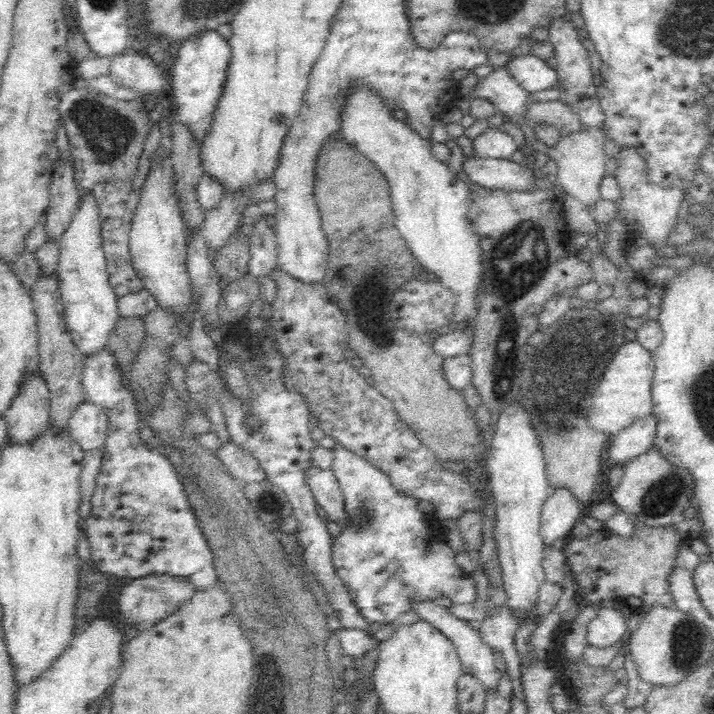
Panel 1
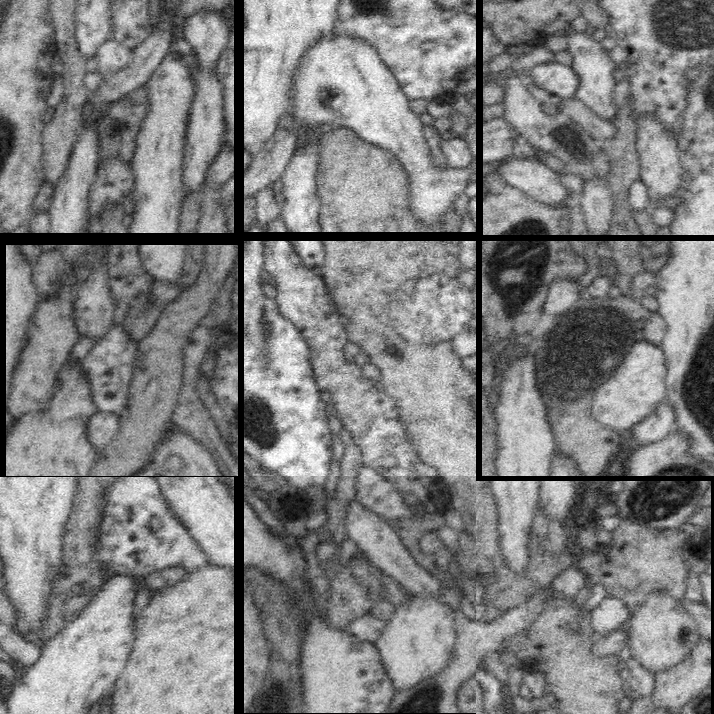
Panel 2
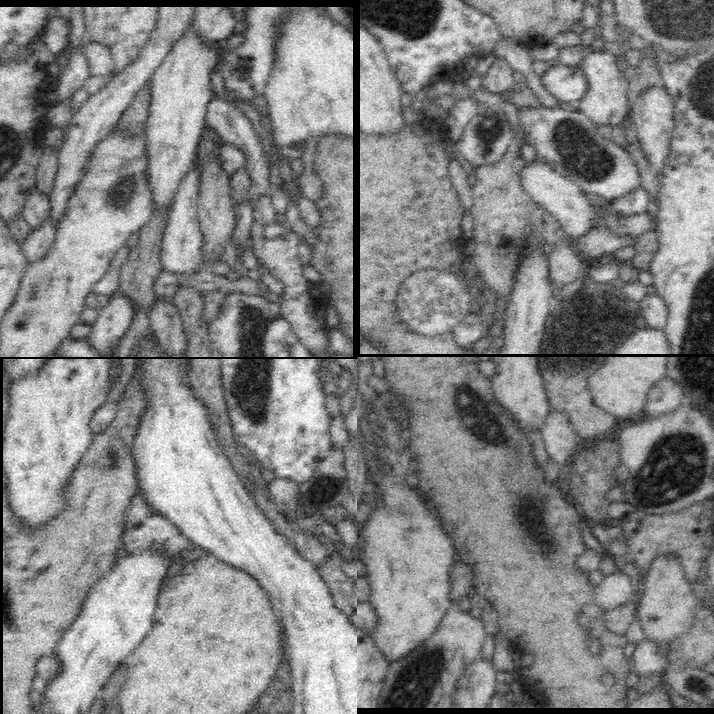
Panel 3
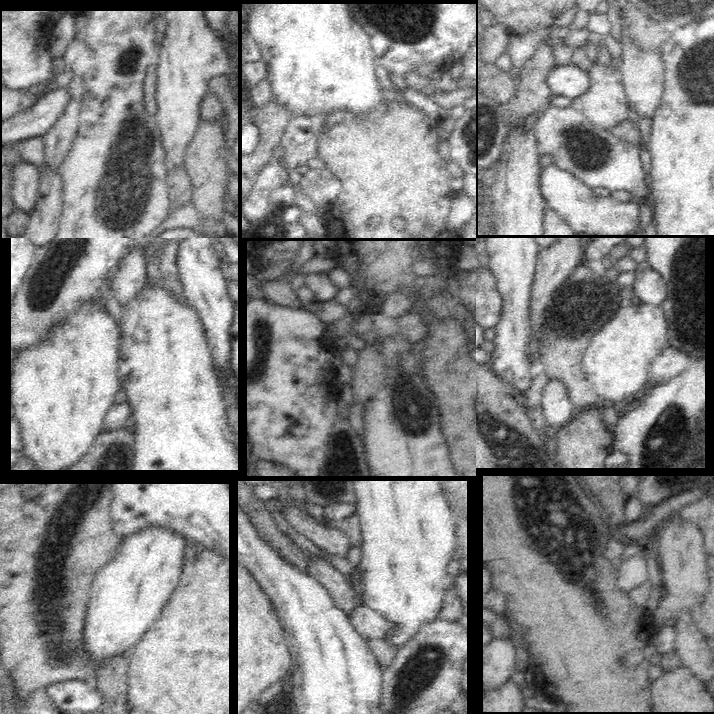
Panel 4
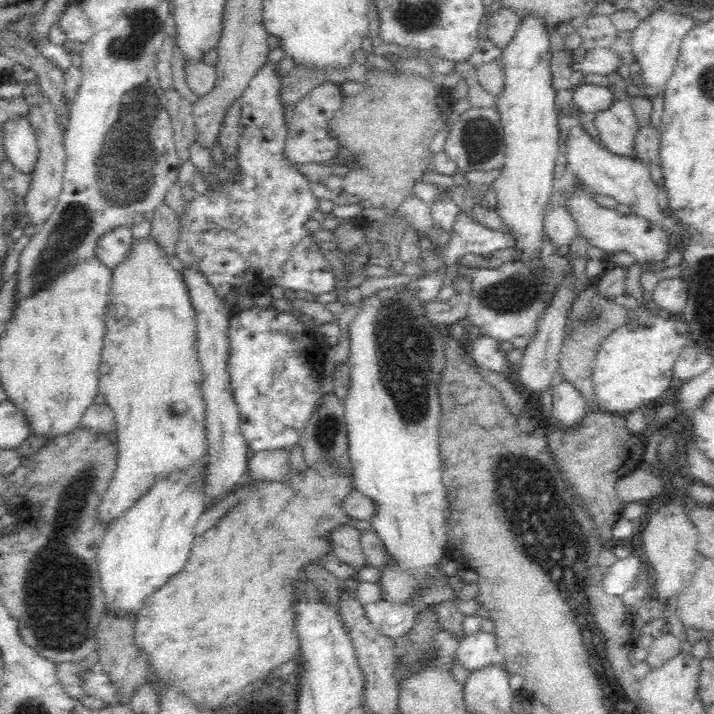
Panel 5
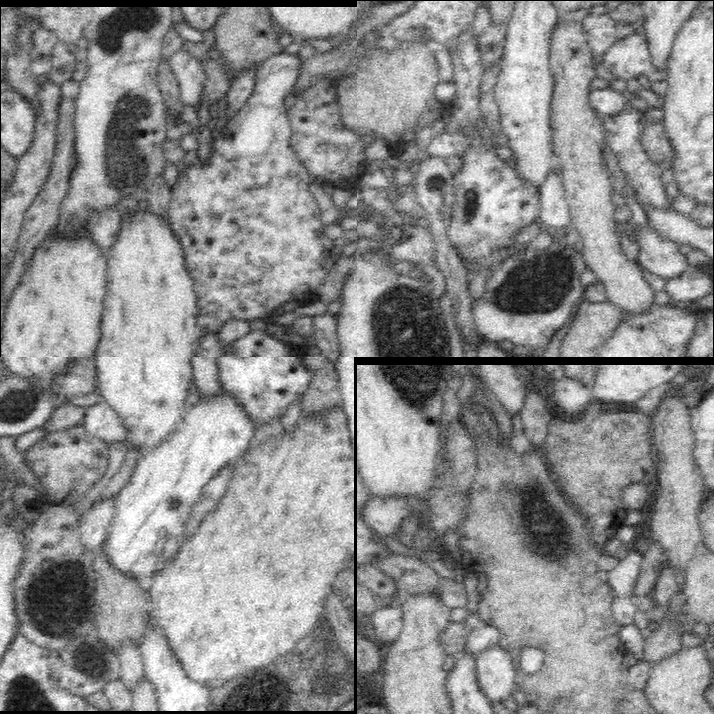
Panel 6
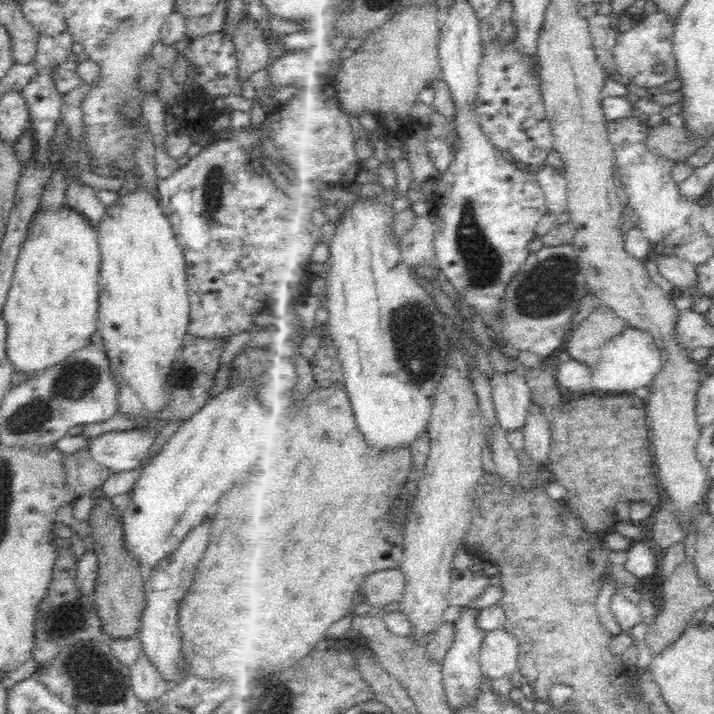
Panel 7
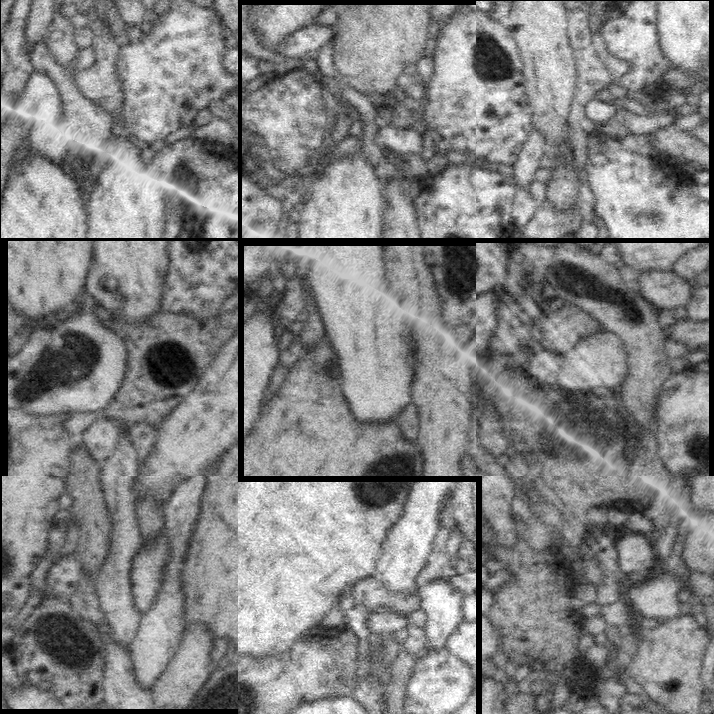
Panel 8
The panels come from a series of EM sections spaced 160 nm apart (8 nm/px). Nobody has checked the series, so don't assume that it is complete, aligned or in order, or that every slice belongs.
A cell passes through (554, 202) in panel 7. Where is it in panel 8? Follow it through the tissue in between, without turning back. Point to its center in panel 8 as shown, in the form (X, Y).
(530, 162)

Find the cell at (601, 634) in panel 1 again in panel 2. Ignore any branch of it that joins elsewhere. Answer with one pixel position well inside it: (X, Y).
(612, 613)

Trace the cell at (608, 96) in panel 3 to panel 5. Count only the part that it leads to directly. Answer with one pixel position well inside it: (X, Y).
(617, 127)

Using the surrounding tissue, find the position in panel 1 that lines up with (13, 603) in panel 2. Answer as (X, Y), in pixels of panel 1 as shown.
(17, 603)

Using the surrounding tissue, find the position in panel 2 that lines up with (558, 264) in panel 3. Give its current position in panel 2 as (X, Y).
(560, 271)

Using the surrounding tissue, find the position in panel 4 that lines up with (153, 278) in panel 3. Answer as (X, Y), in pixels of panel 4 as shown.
(165, 272)

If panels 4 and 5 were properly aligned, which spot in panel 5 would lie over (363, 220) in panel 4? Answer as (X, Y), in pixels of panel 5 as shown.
(363, 217)

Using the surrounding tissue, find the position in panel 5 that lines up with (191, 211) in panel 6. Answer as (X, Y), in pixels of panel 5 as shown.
(191, 205)

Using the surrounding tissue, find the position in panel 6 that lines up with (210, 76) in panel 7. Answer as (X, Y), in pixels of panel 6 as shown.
(215, 65)

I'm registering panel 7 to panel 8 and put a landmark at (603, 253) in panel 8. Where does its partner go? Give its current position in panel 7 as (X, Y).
(633, 249)

